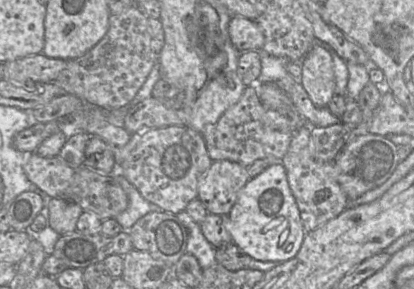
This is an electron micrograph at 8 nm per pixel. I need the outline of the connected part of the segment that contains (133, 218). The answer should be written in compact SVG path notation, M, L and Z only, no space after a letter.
M119 170L112 175L129 199L127 208L115 217L122 230L129 231L140 218L150 212L165 212L159 206L144 199L135 186L120 174Z

